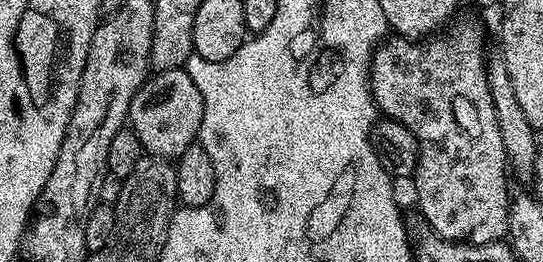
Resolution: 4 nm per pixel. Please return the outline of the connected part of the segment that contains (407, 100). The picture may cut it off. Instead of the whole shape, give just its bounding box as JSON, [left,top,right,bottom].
[370,21,510,245]

